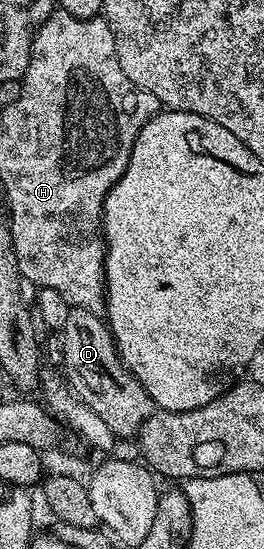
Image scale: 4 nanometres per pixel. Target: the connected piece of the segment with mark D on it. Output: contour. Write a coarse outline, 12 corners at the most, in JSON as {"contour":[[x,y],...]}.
{"contour":[[69,307],[68,388],[116,438],[154,405],[97,313]]}

